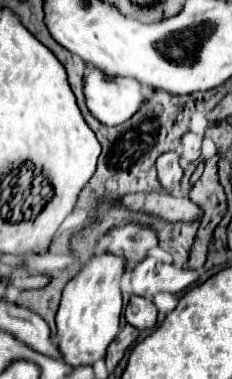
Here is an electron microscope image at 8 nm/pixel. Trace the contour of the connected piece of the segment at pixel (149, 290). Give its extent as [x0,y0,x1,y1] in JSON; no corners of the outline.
[132,257,198,299]

